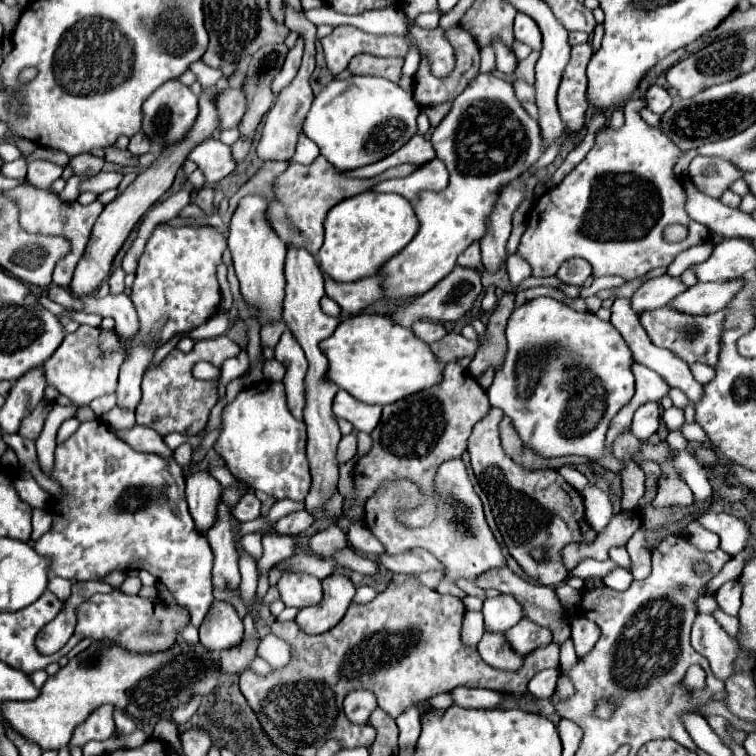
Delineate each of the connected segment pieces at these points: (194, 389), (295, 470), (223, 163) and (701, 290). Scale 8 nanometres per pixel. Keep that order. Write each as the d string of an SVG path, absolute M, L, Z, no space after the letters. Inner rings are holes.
M218 336L212 340L198 340L194 344L192 352L188 352L188 354L174 348L158 364L158 368L146 370L144 380L142 380L142 402L136 408L136 424L148 426L162 436L166 436L170 432L180 432L184 436L200 434L206 428L206 420L210 416L212 406L218 402L218 390L216 390L218 384L196 380L192 376L192 366L200 360L208 360L212 364L222 364L226 358L232 358L238 352L240 352L240 348L236 348L236 344L232 344L226 336Z
M258 382L244 388L222 414L222 434L214 448L224 458L228 470L248 486L262 490L276 500L304 500L310 488L310 466L306 458L306 428L296 420L286 404L282 382Z
M214 138L198 144L190 152L188 160L196 162L196 166L204 172L208 184L220 182L222 178L226 178L236 168L236 160L232 156L232 148L222 144L220 140L214 140Z
M730 280L730 282L710 282L710 284L694 284L676 300L672 300L672 308L684 314L714 314L728 306L734 294L742 288L744 280Z

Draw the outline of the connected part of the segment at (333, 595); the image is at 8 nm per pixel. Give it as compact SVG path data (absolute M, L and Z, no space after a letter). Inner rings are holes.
M338 570L322 580L324 598L318 606L308 606L298 612L296 624L306 634L324 634L334 628L346 614L350 600L356 592L352 582Z

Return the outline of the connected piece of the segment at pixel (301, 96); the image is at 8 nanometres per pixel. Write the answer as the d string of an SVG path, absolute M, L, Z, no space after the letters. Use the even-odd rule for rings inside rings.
M284 6L284 12L286 12L286 26L292 28L292 30L298 30L298 34L304 38L306 42L306 50L304 50L304 58L302 58L302 66L296 74L296 78L292 80L290 86L286 86L280 96L276 98L276 104L270 108L270 112L266 114L266 122L264 122L264 128L262 128L262 136L258 140L258 146L256 146L256 152L262 160L290 160L292 154L294 154L294 148L296 148L296 138L298 138L298 132L304 124L304 118L312 106L312 100L314 100L314 94L312 94L312 88L310 88L310 74L314 72L314 40L316 40L316 26L312 22L308 22L304 18L304 14L296 14L294 10L290 10L288 6Z

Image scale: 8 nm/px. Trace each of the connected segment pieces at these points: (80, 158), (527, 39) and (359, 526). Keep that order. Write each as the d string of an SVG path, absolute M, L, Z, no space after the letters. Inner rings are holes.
M86 152L86 154L78 154L78 156L72 156L70 162L68 162L68 166L70 166L72 172L74 172L74 176L82 176L82 178L98 176L100 170L102 170L102 164L104 164L104 160L92 156L90 152Z
M516 14L516 20L514 20L514 38L528 44L532 50L540 52L542 50L542 34L540 34L540 28L538 24L526 16L526 14Z
M362 521L354 522L347 533L348 542L357 551L370 555L379 555L385 551L377 538L362 524Z

